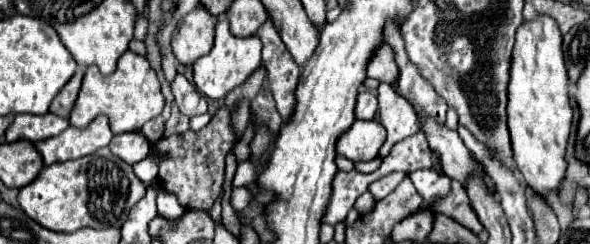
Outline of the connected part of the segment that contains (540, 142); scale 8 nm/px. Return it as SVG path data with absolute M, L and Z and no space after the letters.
M538 16L536 20L524 22L516 32L516 44L510 68L508 86L508 130L512 140L512 152L516 160L516 170L522 174L526 184L546 198L550 192L558 192L566 176L566 146L572 128L572 104L568 96L568 74L562 58L562 34L550 16Z

